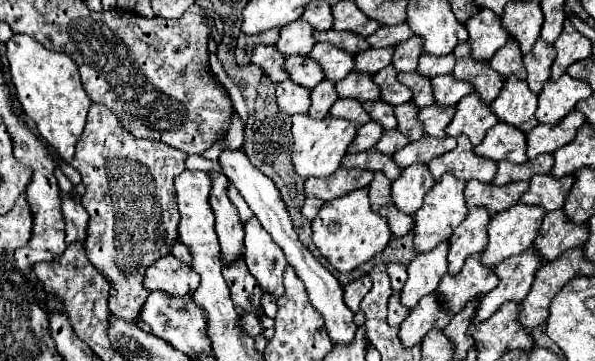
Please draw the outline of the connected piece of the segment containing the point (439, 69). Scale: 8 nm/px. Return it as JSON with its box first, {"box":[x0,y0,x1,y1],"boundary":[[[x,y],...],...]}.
{"box":[417,55,453,77],"boundary":[[[421,55],[419,57],[419,65],[417,65],[417,73],[425,75],[425,77],[437,77],[437,75],[447,75],[453,71],[453,55],[443,55],[443,57],[433,57],[433,55]]]}

